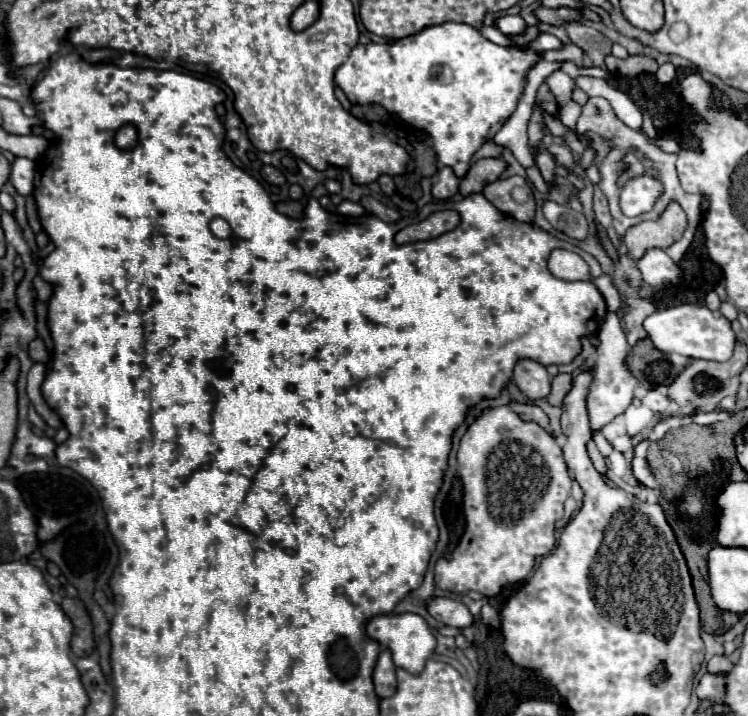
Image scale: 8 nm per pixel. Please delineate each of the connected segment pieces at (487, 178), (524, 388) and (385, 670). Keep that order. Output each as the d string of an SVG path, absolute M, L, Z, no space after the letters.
M480 158L476 160L466 176L460 180L460 194L468 196L472 192L480 192L484 184L494 182L506 170L506 162L500 158Z
M520 360L514 368L512 380L520 388L520 392L532 402L546 398L550 394L550 380L552 378L548 376L546 368L534 360Z
M382 650L376 670L374 670L374 686L376 686L376 694L380 698L388 698L396 692L396 666L392 662L392 654L390 650Z

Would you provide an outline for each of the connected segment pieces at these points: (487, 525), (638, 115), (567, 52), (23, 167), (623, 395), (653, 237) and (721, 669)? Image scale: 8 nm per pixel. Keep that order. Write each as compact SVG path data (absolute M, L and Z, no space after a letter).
M508 406L484 410L484 414L468 428L460 440L458 476L462 480L465 531L452 558L439 558L434 569L438 588L452 594L470 590L488 598L498 596L502 588L522 582L534 568L538 556L546 556L554 544L554 522L564 514L564 502L570 496L572 478L568 476L562 448L552 434L534 422L520 420Z
M579 76L575 79L576 86L581 88L588 96L602 96L610 102L618 120L622 120L632 130L642 130L642 112L636 104L620 90L608 86L604 80L594 80L593 77Z
M568 44L568 46L562 46L560 50L552 50L552 52L544 54L544 60L564 60L564 62L572 62L580 68L582 60L584 60L584 54L582 54L580 48Z
M16 156L10 166L10 182L18 190L18 194L28 196L34 188L34 162L28 158Z
M608 312L606 320L598 332L598 340L600 340L600 346L596 352L598 354L596 374L594 374L594 380L590 384L590 392L586 396L586 408L588 408L592 432L598 432L610 420L614 420L618 414L622 414L630 406L630 402L634 398L634 388L638 386L632 372L624 366L626 354L628 354L628 342L626 342L622 326L620 326L620 320L614 312Z
M672 202L666 212L656 222L642 222L634 228L630 228L624 236L624 244L628 248L628 256L632 260L640 260L646 250L652 248L668 248L674 242L678 242L688 226L684 210Z
M714 656L708 662L708 670L712 674L720 674L720 676L728 676L732 672L732 662L726 656Z

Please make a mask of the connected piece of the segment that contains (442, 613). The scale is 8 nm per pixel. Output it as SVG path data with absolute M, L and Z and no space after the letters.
M434 598L428 604L428 610L436 620L444 622L446 626L466 628L474 622L474 616L470 614L470 610L462 602L456 602L450 598Z

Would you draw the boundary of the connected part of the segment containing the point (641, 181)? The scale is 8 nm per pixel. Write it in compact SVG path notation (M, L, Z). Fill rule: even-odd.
M646 174L630 178L624 184L622 196L620 196L622 214L634 218L634 216L640 216L644 212L650 212L662 194L664 194L664 186L658 178L652 178Z

